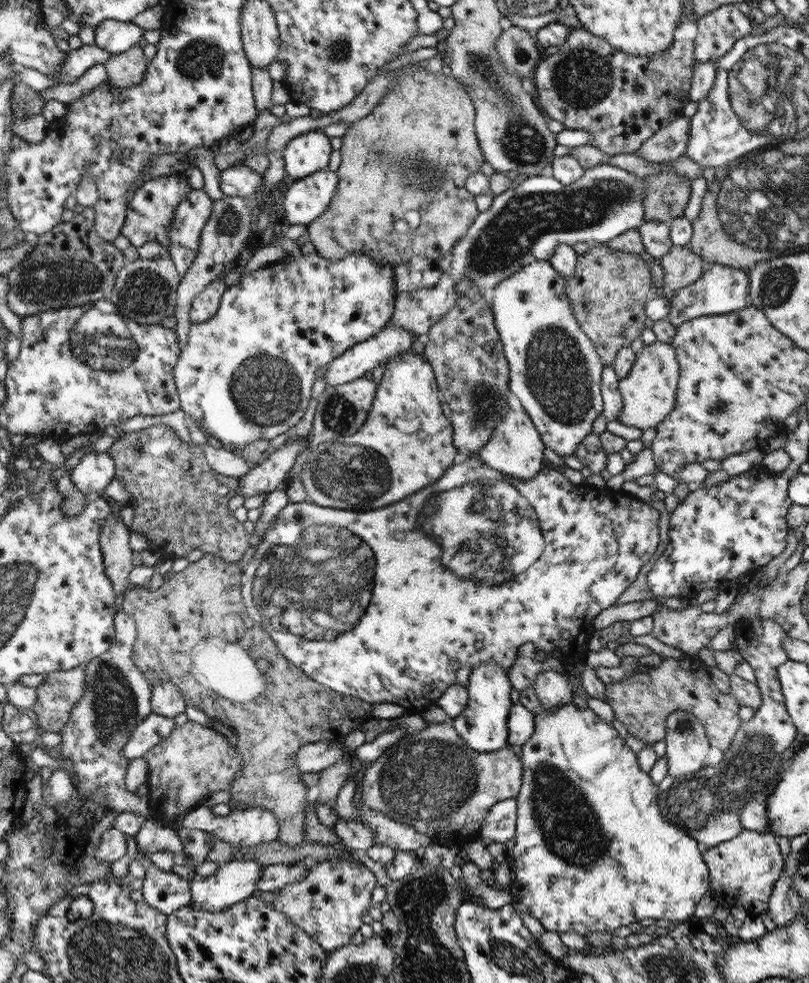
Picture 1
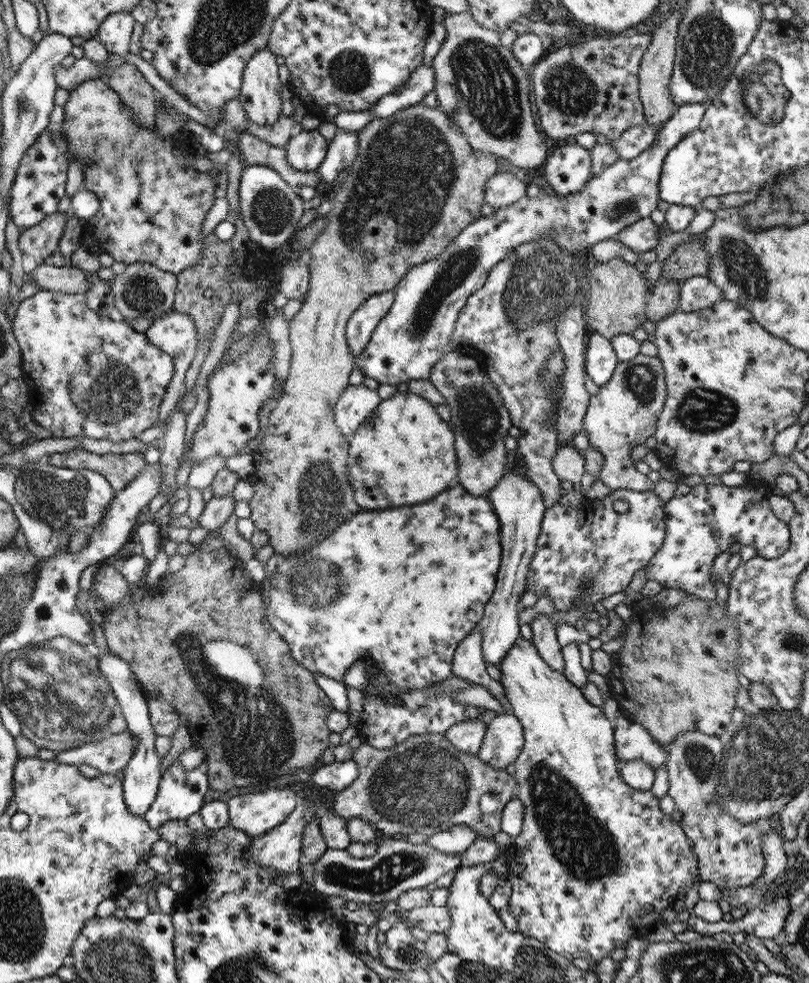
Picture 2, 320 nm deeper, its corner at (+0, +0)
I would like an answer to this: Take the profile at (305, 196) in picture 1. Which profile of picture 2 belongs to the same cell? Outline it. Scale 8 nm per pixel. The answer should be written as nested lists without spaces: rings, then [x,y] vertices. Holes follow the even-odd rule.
[[[339,129],[330,142],[329,155],[316,170],[328,189],[336,185],[336,178],[344,168],[354,165],[358,150],[358,132]]]

